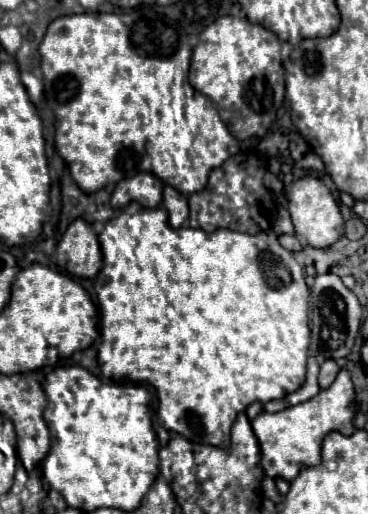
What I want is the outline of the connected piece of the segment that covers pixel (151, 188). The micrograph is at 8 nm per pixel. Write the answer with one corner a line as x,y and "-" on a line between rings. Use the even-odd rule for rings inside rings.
140,172
134,178
124,178
122,182
118,182
114,194
112,194
112,206
128,206
128,200
140,202
142,206
148,208
158,208
162,204
160,198
160,190
164,188
164,182
160,182
160,178
156,178
154,174
148,172

